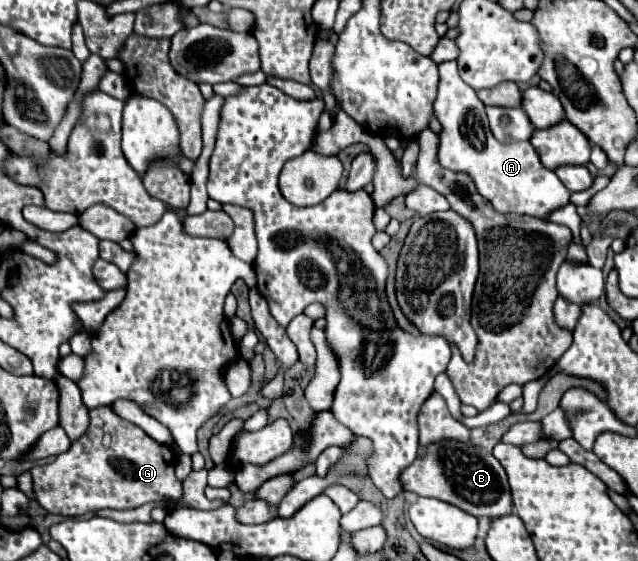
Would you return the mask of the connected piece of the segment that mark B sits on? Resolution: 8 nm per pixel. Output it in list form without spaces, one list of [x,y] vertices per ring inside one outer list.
[[[440,440],[426,446],[426,454],[418,456],[400,474],[402,488],[418,496],[430,496],[462,508],[464,512],[480,518],[500,518],[512,512],[512,498],[506,472],[502,464],[488,452],[474,448],[470,442]]]

